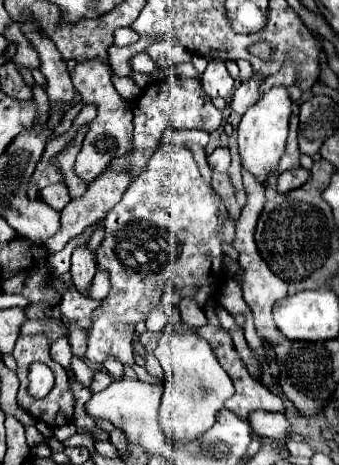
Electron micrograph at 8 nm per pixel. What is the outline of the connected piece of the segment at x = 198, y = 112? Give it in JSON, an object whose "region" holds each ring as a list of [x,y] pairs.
{"region":[[[169,77],[165,83],[149,85],[143,95],[133,105],[133,147],[135,153],[128,153],[113,159],[108,169],[129,169],[131,179],[145,170],[149,157],[157,151],[165,129],[203,129],[208,133],[215,131],[222,122],[222,113],[203,93],[199,79],[181,79]]]}

